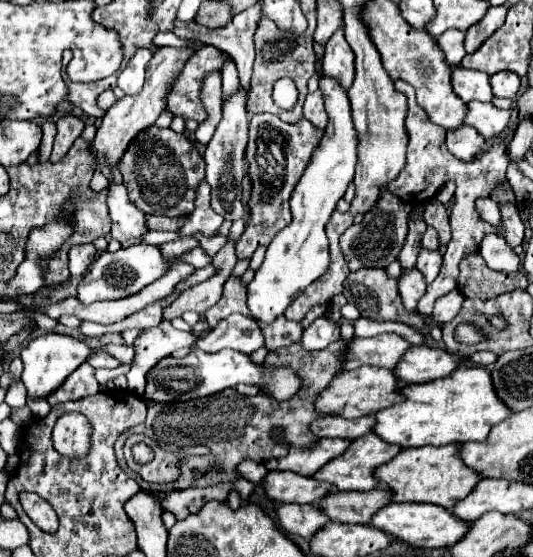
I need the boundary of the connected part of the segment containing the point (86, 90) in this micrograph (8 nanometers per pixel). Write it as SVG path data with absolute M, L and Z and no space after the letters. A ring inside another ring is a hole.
M66 50L62 57L62 78L63 73L65 73L65 85L69 89L69 93L65 95L65 101L73 103L75 107L83 109L87 115L99 119L105 115L105 111L101 111L97 107L97 95L103 93L105 89L113 89L115 87L115 81L117 81L117 75L109 75L105 79L99 79L99 81L93 81L93 83L75 83L67 77L66 67L70 60L72 59L72 52ZM63 61L65 61L65 67L63 67Z

